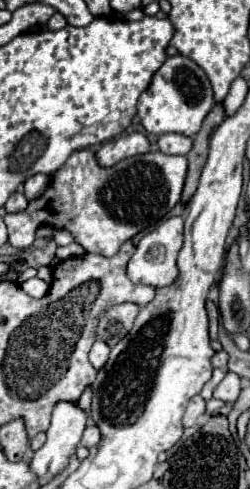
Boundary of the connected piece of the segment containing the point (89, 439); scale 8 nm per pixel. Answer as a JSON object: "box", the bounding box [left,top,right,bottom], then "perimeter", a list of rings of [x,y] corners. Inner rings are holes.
{"box":[81,425,101,447],"perimeter":[[[93,425],[93,427],[87,427],[85,429],[85,433],[83,433],[83,439],[81,439],[81,445],[83,447],[95,447],[97,443],[99,443],[99,439],[101,439],[101,435],[99,435],[99,429]]]}

